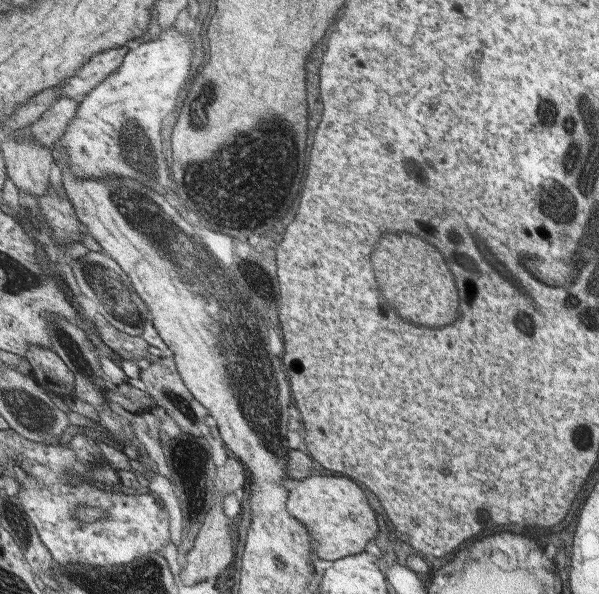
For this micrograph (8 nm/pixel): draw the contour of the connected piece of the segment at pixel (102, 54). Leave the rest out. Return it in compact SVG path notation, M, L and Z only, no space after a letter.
M127 45L114 46L93 54L88 63L85 63L73 77L68 77L62 85L58 85L57 88L62 89L62 97L79 98L91 91L110 73L116 71L128 50Z

